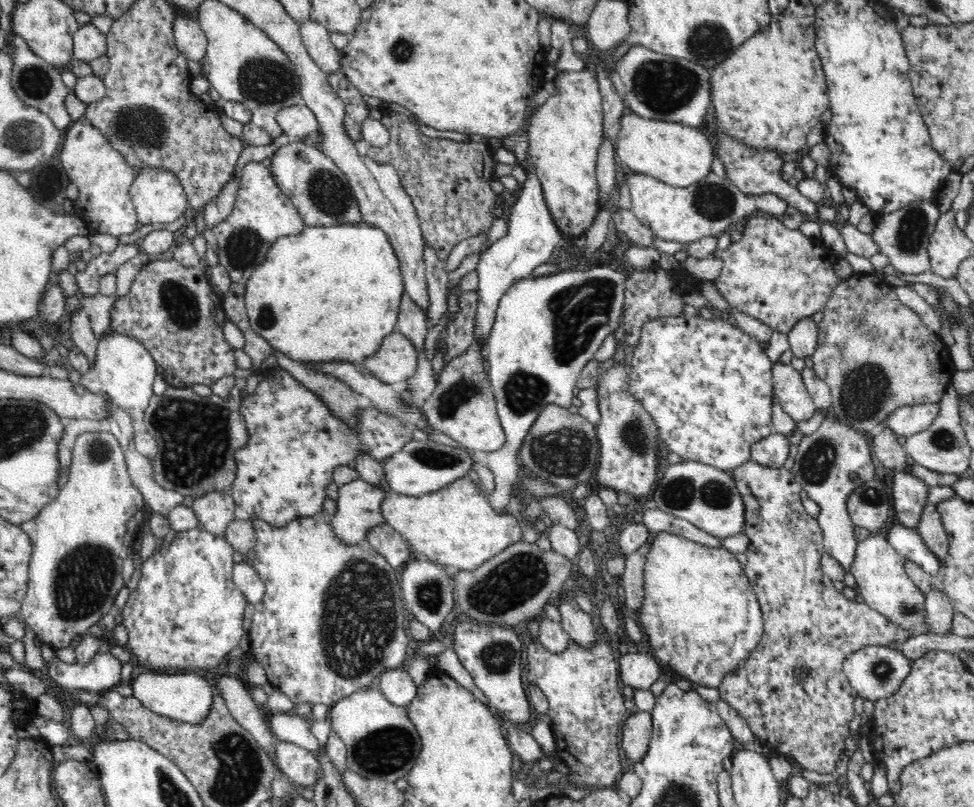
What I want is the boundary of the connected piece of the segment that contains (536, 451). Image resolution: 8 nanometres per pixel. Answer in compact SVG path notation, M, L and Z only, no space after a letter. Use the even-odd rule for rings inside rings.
M548 404L530 426L518 454L527 472L555 484L562 492L568 492L578 484L589 487L598 468L600 443L596 437L595 424L578 413L572 414L572 410L569 412L566 408Z

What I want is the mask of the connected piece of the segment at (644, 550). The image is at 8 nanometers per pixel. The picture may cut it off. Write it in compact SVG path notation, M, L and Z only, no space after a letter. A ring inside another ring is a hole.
M650 532L648 541L635 553L625 555L625 568L622 573L622 585L624 585L624 602L632 610L642 608L644 600L644 564L647 560L647 553L651 550L652 540L656 533Z

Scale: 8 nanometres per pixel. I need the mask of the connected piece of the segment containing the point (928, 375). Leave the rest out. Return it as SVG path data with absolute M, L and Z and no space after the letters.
M876 273L872 274L854 274L849 280L842 280L839 286L833 291L827 306L822 312L824 314L823 320L817 325L818 341L814 352L812 352L811 359L813 362L813 369L818 377L820 377L830 387L832 396L832 409L830 414L844 424L850 425L856 430L866 430L874 433L882 426L883 422L898 408L915 406L918 404L941 404L942 398L945 396L946 386L952 380L952 374L958 369L958 363L950 354L949 347L946 346L939 336L930 332L928 328L922 323L918 314L904 306L896 295L895 288L880 279Z

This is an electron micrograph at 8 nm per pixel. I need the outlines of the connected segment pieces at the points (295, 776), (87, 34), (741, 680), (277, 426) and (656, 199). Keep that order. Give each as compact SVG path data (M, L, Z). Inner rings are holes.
M277 741L274 762L278 771L299 788L314 787L319 782L320 764L317 756L286 741Z
M91 22L79 26L72 39L74 39L73 59L89 64L92 60L107 54L106 35Z
M753 459L738 468L734 468L732 472L732 479L736 483L736 489L740 491L742 495L742 501L744 501L744 533L748 536L751 541L748 550L744 552L747 556L746 563L743 565L743 572L748 577L752 592L756 595L758 599L758 604L760 609L762 609L762 617L764 617L764 634L758 642L758 646L750 652L750 656L746 657L746 660L742 660L738 664L738 668L735 668L732 672L722 679L720 686L718 686L720 698L726 701L732 708L736 709L742 718L746 720L752 733L754 733L755 738L766 742L776 755L784 758L793 758L796 763L801 765L803 769L808 771L814 771L818 774L830 775L837 770L838 762L840 762L840 756L845 754L845 742L850 735L850 722L854 717L854 700L856 700L857 692L856 689L850 684L842 664L844 660L860 650L862 646L872 646L872 644L879 644L880 646L890 646L890 642L896 642L898 649L902 648L902 642L906 642L908 638L912 638L910 629L902 628L886 618L878 611L871 609L866 605L866 603L858 603L855 600L850 600L839 592L835 587L833 580L828 578L822 570L822 565L820 564L820 558L826 553L826 548L823 546L823 534L821 528L819 527L817 518L814 518L804 510L802 506L802 498L800 497L800 492L802 492L802 485L796 481L796 477L792 475L792 471L782 468L772 468L771 466L764 466L763 464L758 464L754 462Z
M280 366L264 374L252 396L243 395L240 413L248 427L248 442L234 452L238 470L230 493L235 504L240 506L250 519L259 518L272 528L282 528L302 516L323 513L322 503L327 497L328 484L333 483L334 468L350 464L362 450L378 462L384 463L390 456L400 452L404 444L408 444L413 438L398 417L380 411L371 412L370 409L356 413L358 418L353 427L346 425L342 419L332 415L330 408L327 408L314 392L300 384Z
M629 172L626 181L632 201L631 210L640 223L648 227L656 237L680 244L690 244L706 236L718 237L733 229L738 220L750 216L752 212L768 212L778 217L788 208L788 201L780 199L776 194L746 195L730 179L720 178L713 172L684 188L670 186L639 172L633 175Z

